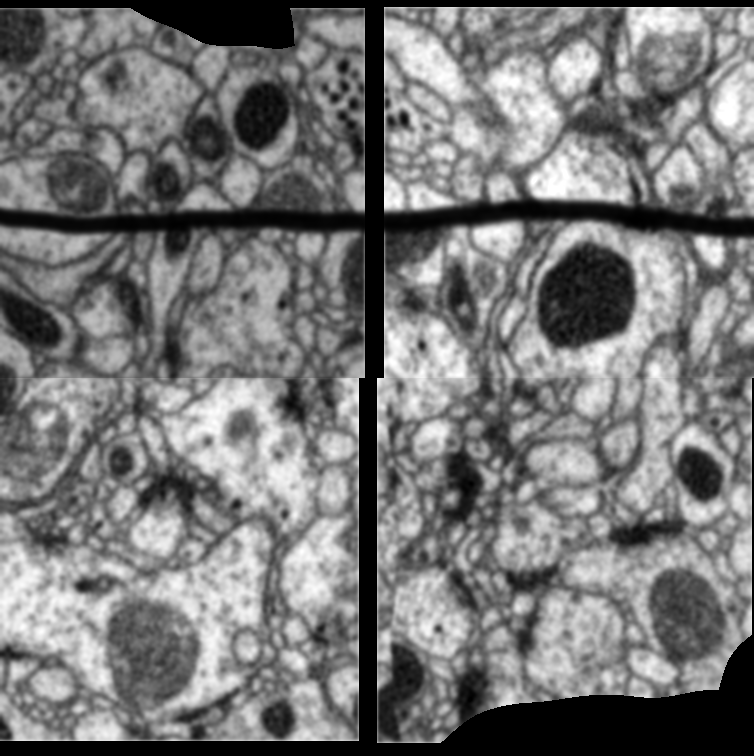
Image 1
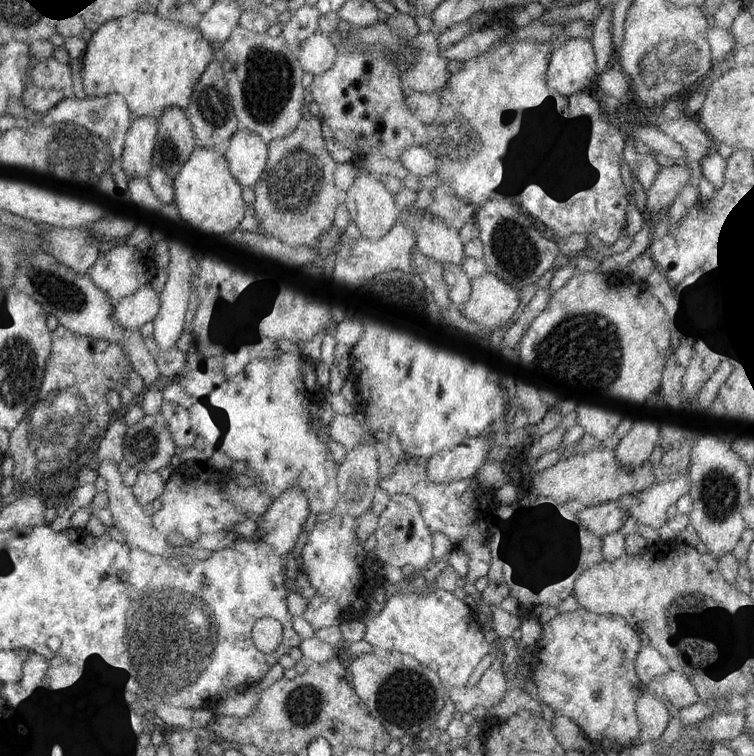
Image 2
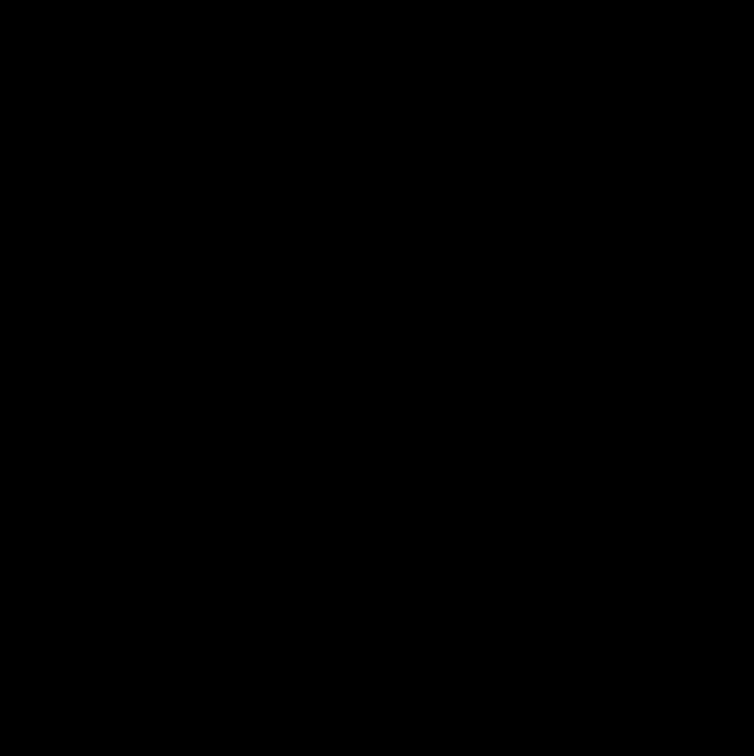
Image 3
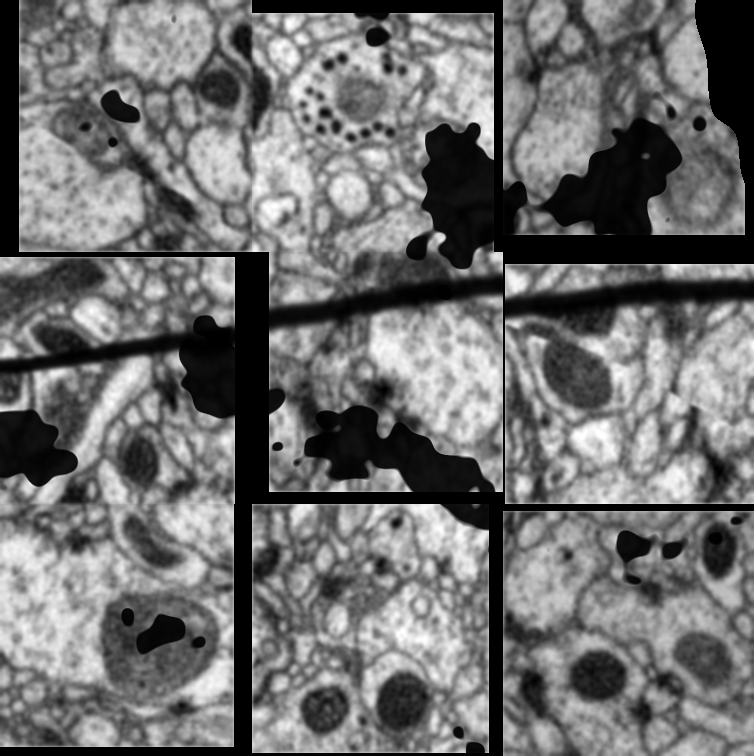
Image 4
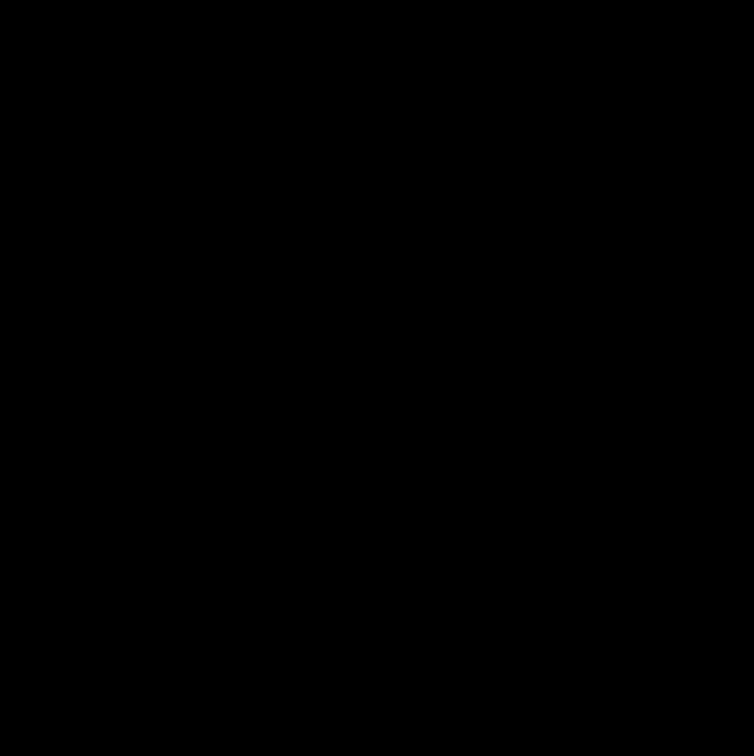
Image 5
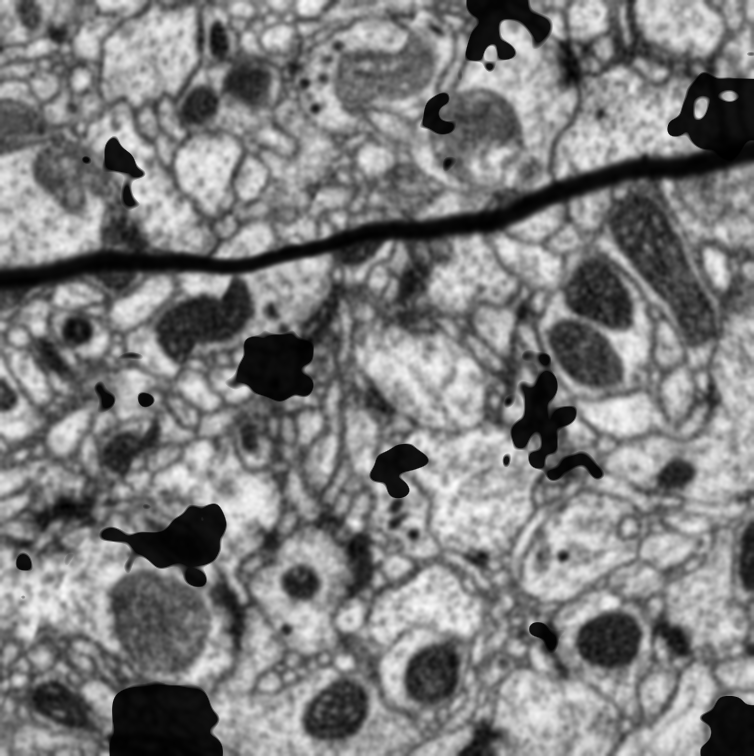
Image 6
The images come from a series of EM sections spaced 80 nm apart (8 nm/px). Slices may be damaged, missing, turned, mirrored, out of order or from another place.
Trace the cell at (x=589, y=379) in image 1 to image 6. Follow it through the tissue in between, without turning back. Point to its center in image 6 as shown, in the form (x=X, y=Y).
(x=626, y=417)

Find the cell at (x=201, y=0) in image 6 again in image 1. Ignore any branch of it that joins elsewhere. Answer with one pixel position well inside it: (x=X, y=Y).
(x=209, y=67)

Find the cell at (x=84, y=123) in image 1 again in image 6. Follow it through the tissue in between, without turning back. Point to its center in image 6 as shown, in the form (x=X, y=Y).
(x=159, y=52)

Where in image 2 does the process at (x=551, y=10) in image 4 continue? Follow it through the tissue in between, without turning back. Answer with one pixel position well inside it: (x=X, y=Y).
(x=573, y=68)

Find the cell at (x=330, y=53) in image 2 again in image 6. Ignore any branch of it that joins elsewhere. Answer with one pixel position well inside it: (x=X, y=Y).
(x=281, y=39)

